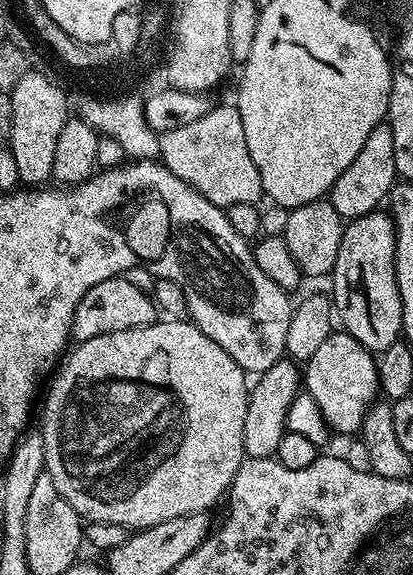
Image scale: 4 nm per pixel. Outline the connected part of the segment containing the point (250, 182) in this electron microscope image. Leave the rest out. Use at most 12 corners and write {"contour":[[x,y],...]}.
{"contour":[[237,104],[163,133],[161,164],[221,209],[263,200]]}

